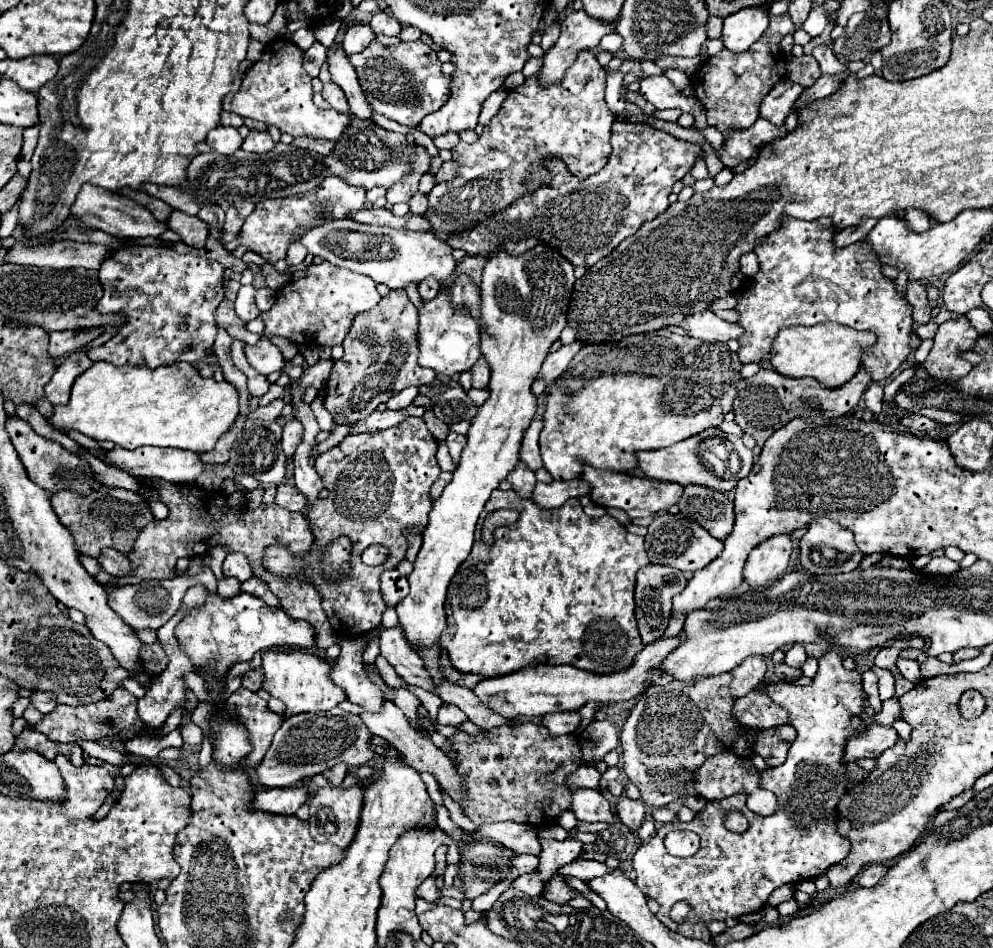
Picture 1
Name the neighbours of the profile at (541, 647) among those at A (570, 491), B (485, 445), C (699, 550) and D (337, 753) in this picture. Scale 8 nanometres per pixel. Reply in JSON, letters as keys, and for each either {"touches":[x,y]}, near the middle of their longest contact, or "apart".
{"A":{"touches":[552,507]},"B":{"touches":[474,540]},"C":{"touches":[645,550]},"D":"apart"}

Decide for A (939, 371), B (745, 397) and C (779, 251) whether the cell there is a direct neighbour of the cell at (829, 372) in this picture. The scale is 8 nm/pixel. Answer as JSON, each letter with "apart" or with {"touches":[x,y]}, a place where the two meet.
{"A":"apart","B":{"touches":[815,379]},"C":{"touches":[828,322]}}

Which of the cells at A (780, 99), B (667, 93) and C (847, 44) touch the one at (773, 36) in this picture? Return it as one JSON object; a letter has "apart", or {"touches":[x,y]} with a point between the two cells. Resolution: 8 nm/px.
{"A":{"touches":[767,94]},"B":{"touches":[698,102]},"C":"apart"}

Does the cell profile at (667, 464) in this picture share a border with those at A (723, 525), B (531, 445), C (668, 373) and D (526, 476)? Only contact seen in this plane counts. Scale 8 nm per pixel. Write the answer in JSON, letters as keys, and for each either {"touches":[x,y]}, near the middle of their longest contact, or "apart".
{"A":{"touches":[708,487]},"B":"apart","C":{"touches":[671,445]},"D":"apart"}

